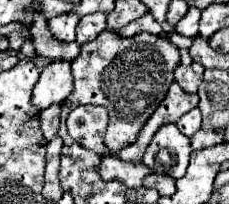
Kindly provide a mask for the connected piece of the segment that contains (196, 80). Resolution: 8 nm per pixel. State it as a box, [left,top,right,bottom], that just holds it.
[174,63,204,93]

